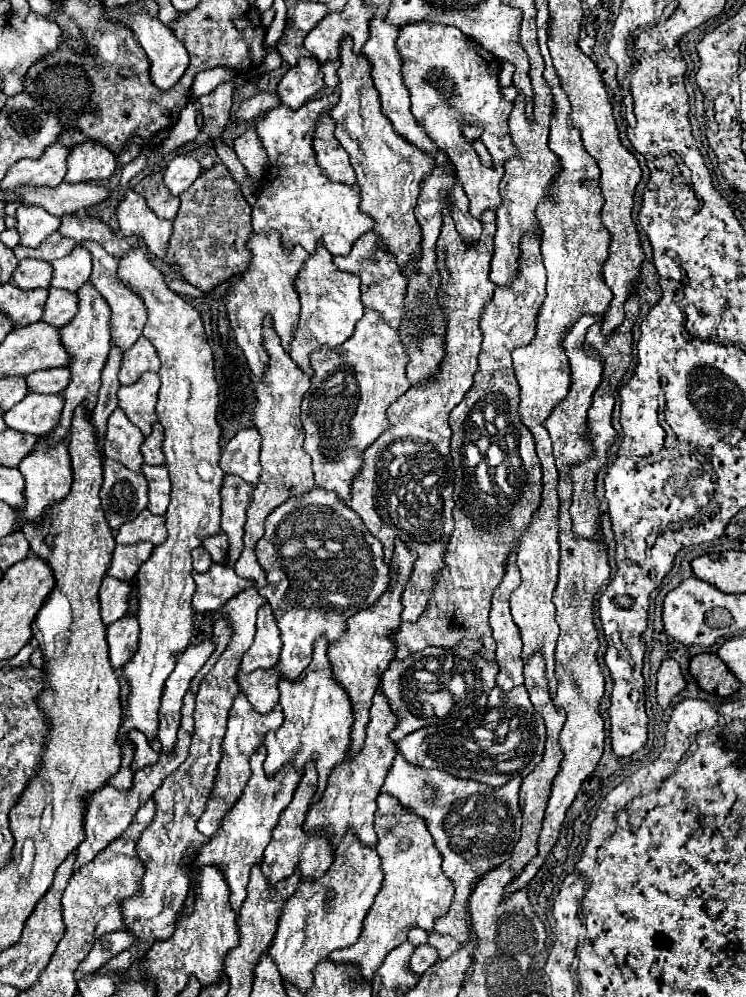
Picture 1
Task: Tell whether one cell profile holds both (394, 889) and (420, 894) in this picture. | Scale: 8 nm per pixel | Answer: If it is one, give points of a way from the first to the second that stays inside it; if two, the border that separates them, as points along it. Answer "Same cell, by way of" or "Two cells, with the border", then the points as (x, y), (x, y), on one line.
Same cell, by way of (417, 888)

